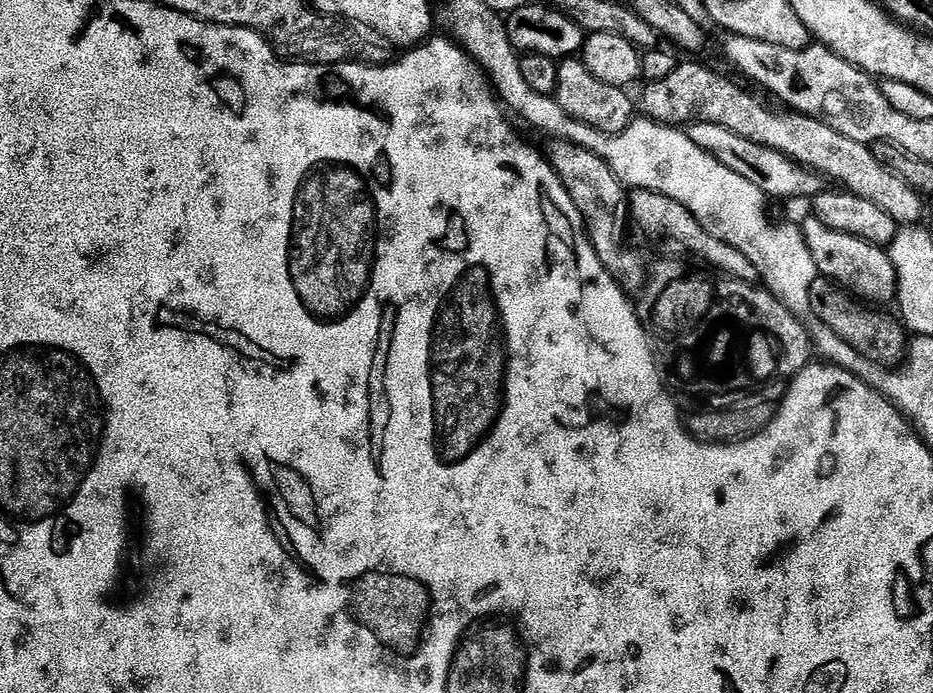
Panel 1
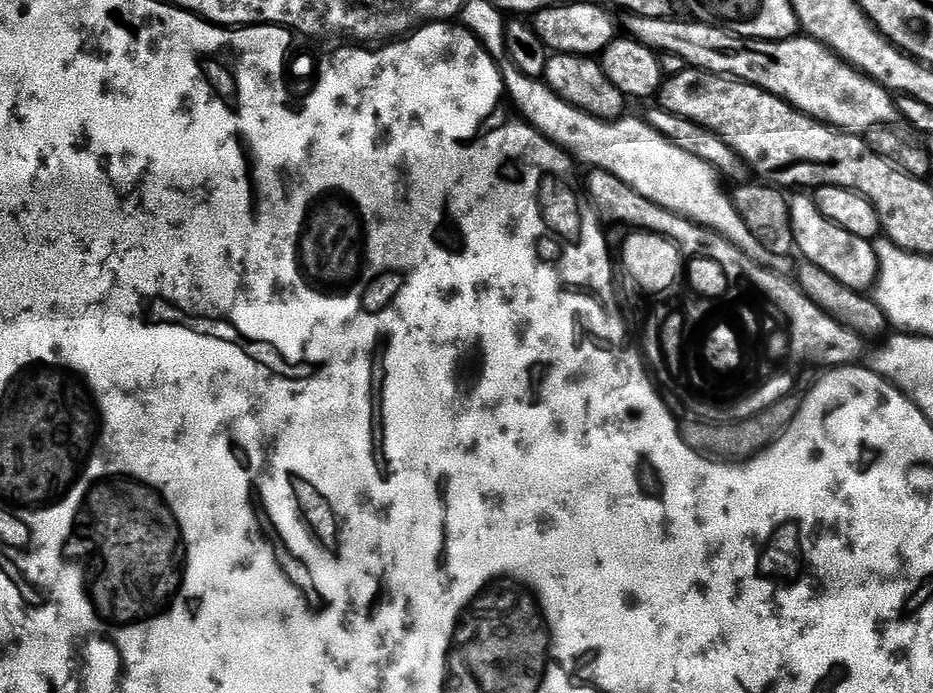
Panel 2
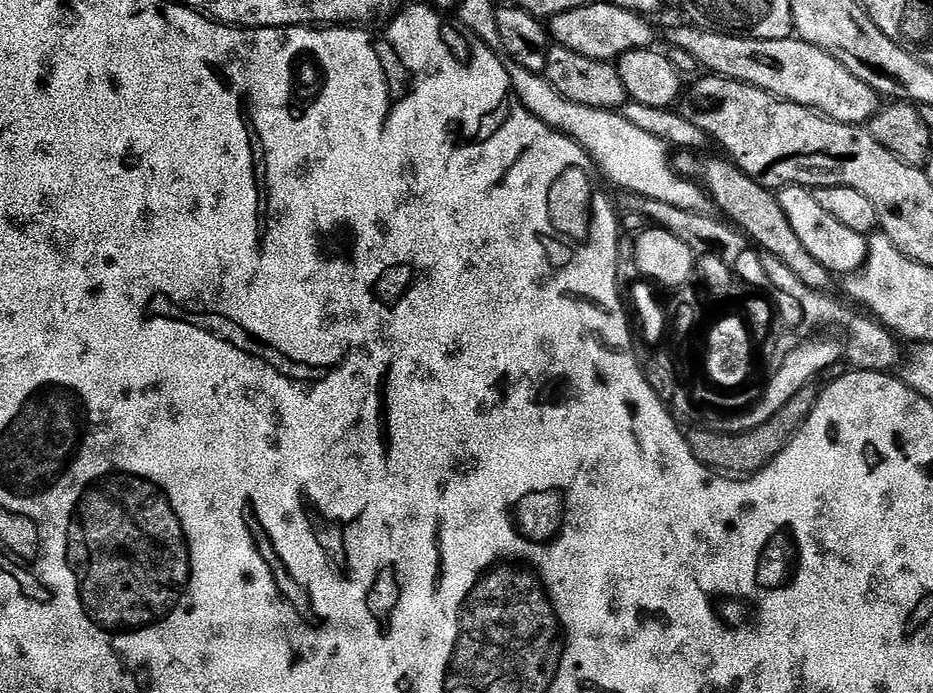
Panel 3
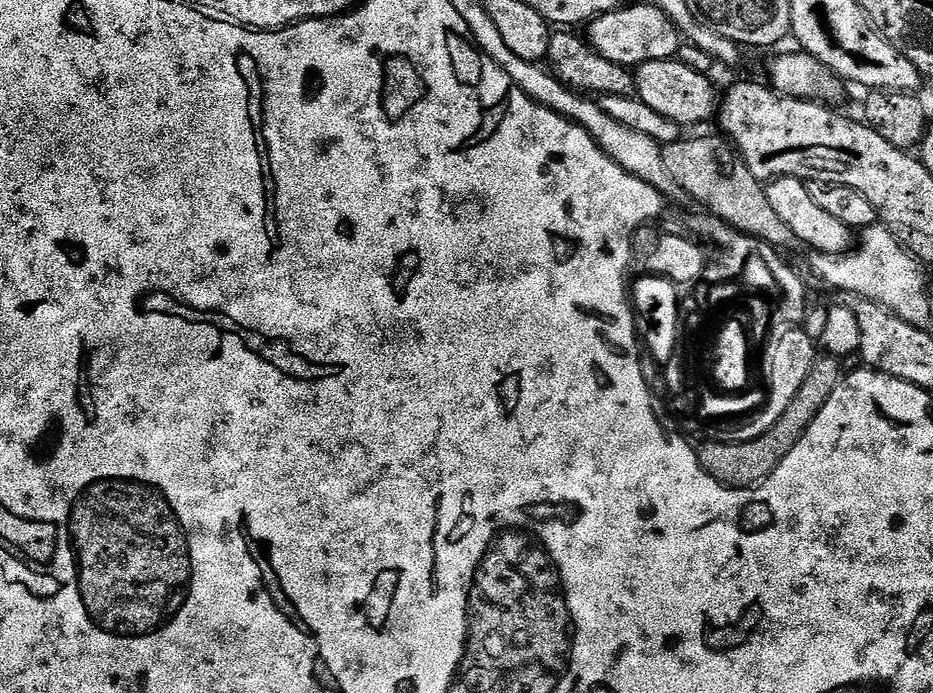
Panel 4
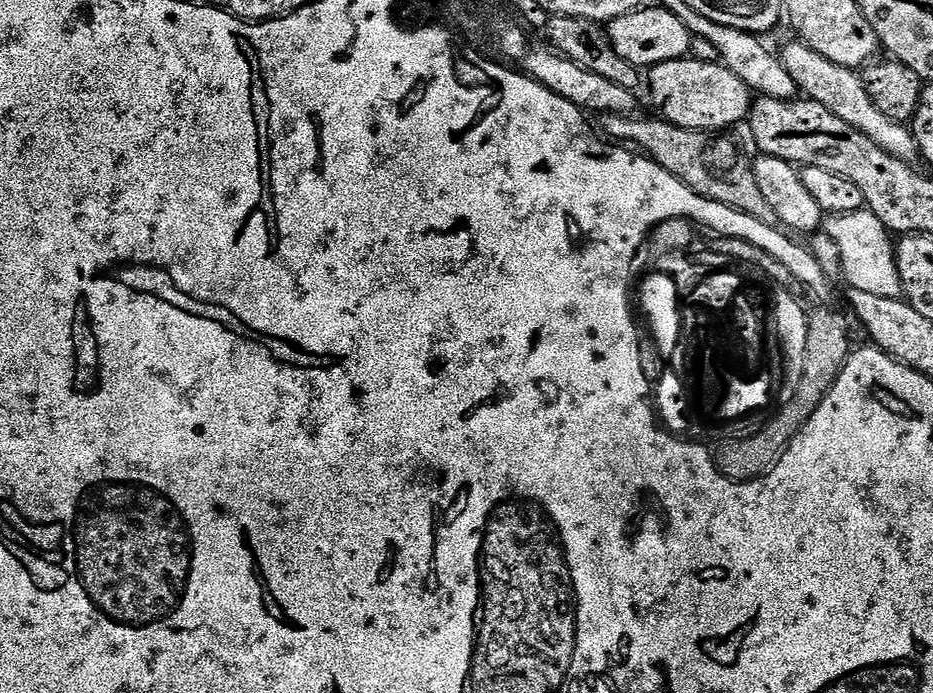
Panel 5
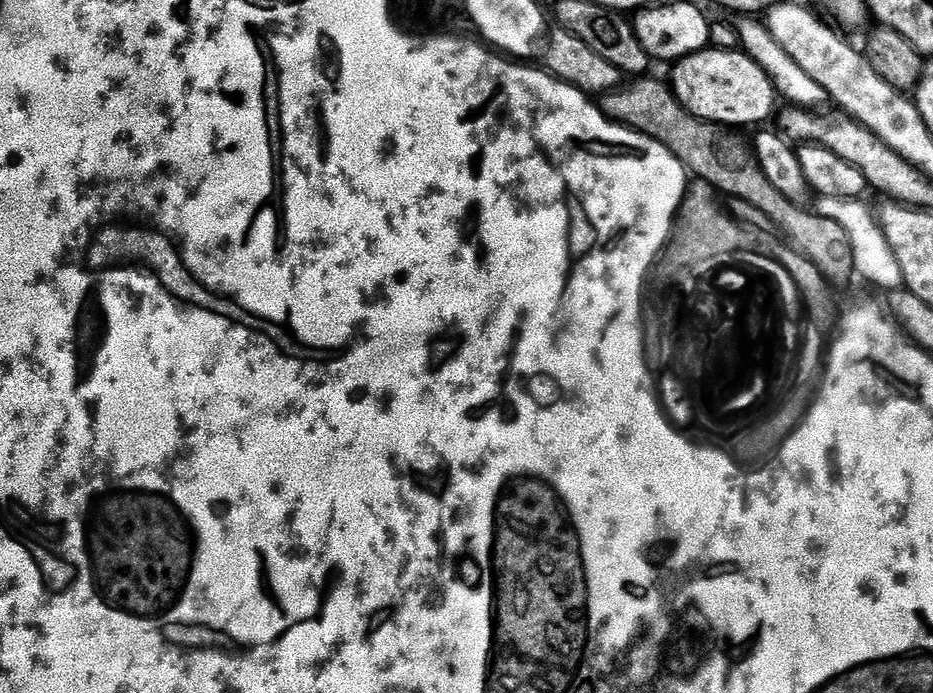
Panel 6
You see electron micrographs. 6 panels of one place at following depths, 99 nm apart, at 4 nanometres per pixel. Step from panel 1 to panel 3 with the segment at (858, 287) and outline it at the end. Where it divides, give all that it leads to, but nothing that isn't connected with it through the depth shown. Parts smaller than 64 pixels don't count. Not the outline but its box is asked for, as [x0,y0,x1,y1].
[778,185,868,276]

